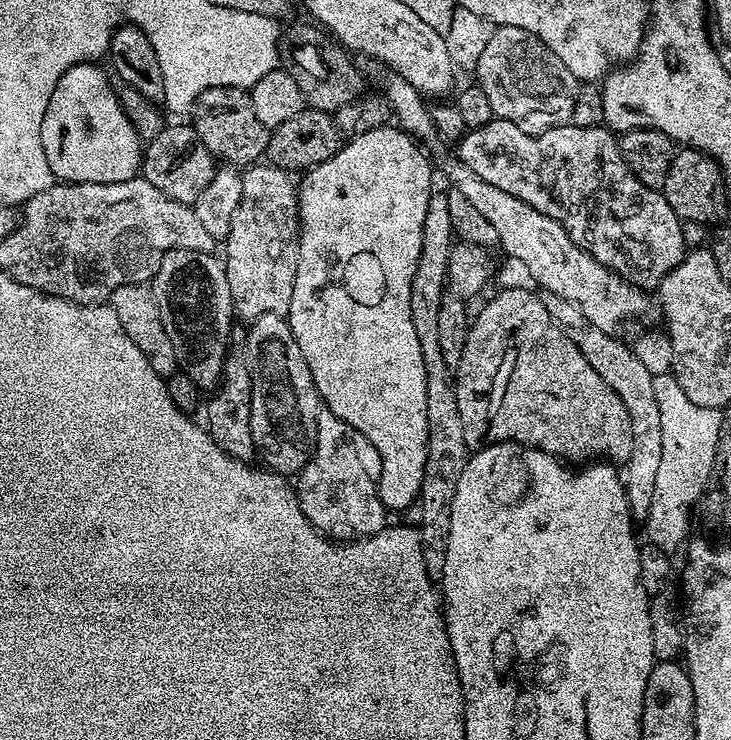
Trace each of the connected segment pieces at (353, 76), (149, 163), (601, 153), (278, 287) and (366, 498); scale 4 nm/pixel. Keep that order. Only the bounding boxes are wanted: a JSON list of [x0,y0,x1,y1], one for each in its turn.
[[280,23,365,114],[142,123,218,206],[458,118,685,289],[222,162,300,322],[294,407,390,542]]

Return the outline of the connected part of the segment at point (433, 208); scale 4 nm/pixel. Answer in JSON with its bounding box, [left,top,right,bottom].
[410,194,470,582]

